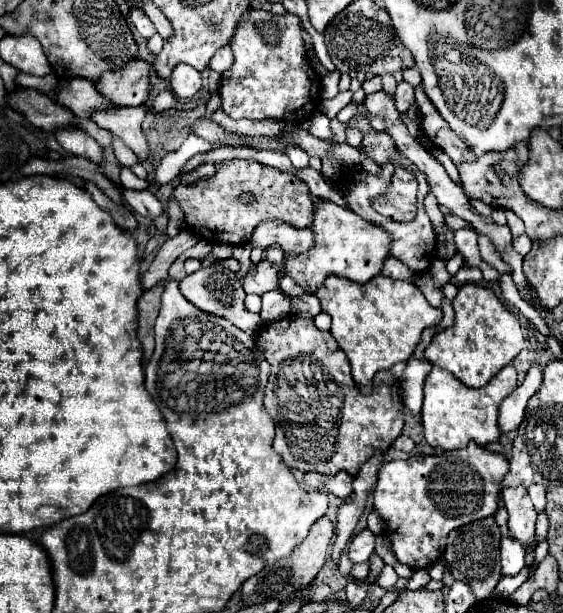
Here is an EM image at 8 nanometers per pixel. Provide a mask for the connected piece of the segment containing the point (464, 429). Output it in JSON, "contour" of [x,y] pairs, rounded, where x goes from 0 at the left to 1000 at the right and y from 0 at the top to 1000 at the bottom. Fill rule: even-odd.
{"contour":[[[778,597],[767,600],[764,613],[753,620],[753,662],[750,662],[750,695],[757,721],[771,731],[810,734],[828,731],[835,718],[863,728],[870,721],[885,721],[892,705],[885,695],[885,662],[888,656],[909,643],[917,633],[917,604],[913,597],[895,597],[863,630],[853,636],[831,633],[817,626],[796,604]]]}

